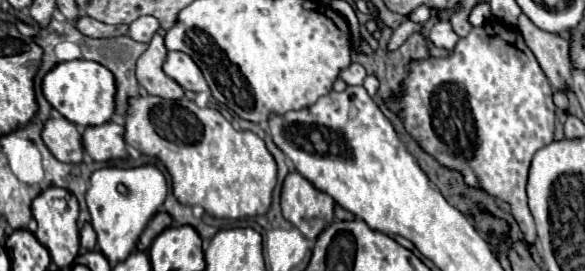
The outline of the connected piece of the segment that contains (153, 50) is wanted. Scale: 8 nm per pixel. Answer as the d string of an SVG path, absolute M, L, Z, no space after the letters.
M156 34L148 46L148 50L138 58L136 62L136 78L140 82L140 86L146 88L148 94L158 94L160 98L182 98L184 90L182 86L172 80L170 76L164 74L162 64L166 60L166 46L164 46L164 38L160 34Z

